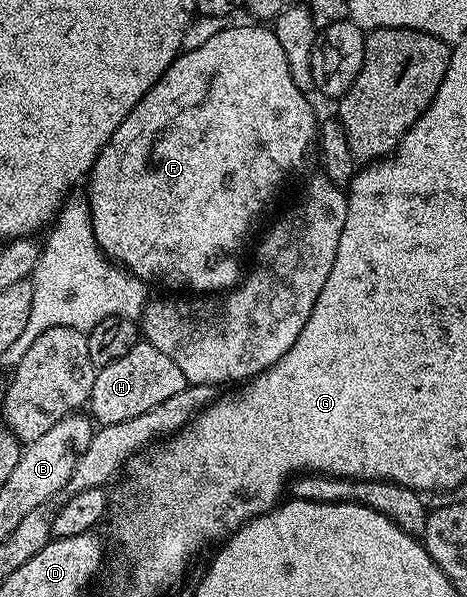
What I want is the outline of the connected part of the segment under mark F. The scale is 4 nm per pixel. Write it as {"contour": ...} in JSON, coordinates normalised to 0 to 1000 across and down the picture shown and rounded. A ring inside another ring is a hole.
{"contour":[[[555,37],[512,40],[505,47],[480,44],[448,70],[433,77],[405,80],[383,94],[345,124],[345,131],[317,154],[276,184],[276,191],[242,218],[233,238],[208,258],[203,275],[184,303],[182,327],[195,347],[195,377],[199,392],[221,427],[248,444],[274,451],[283,462],[296,462],[308,472],[343,469],[366,482],[411,482],[418,492],[475,492],[514,474],[522,461],[520,414],[529,409],[529,394],[537,380],[555,369],[555,360],[572,348],[572,340],[589,328],[589,320],[657,275],[657,260],[679,235],[679,201],[666,183],[660,156],[636,151],[627,137],[627,124],[619,124],[619,102],[610,97],[610,84],[602,84],[602,70],[593,70],[587,52]]]}

